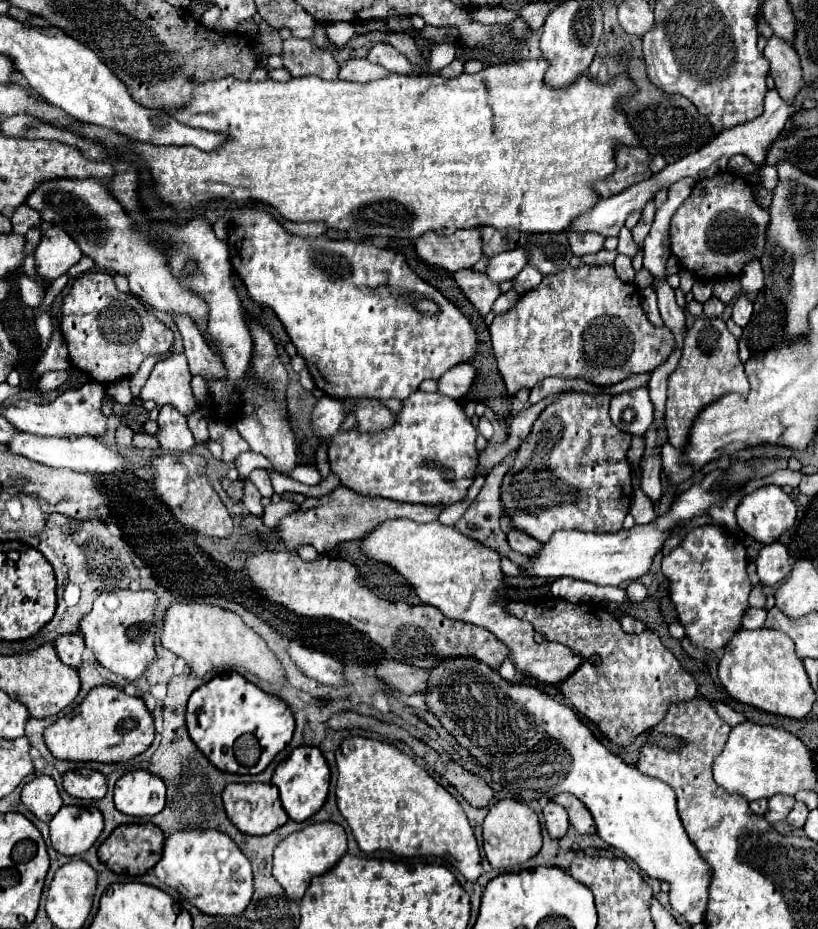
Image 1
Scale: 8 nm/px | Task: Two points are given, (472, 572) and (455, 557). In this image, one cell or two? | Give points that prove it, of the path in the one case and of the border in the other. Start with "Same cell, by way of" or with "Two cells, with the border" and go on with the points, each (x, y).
Same cell, by way of (458, 571)

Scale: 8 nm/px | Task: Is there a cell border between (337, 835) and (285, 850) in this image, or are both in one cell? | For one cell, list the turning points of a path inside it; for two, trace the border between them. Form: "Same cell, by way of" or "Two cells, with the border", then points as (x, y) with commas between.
Same cell, by way of (293, 852)

